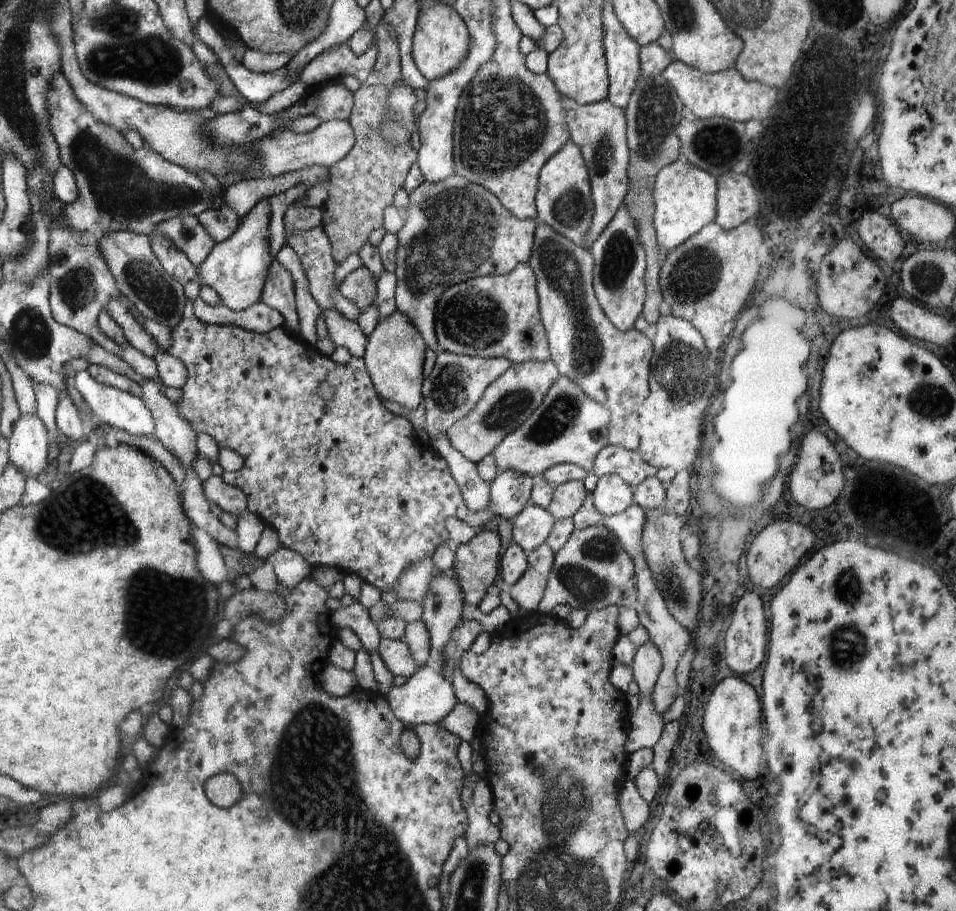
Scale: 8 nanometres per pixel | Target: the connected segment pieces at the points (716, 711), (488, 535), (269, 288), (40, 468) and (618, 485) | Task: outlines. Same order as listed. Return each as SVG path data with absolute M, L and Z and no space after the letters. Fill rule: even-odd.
M724 678L714 687L703 712L703 730L716 758L742 778L752 780L758 776L758 764L762 760L762 704L756 690L740 678Z
M484 531L472 537L467 543L462 542L454 548L454 564L452 574L459 583L461 595L465 603L478 607L486 596L488 587L494 584L498 574L498 554L500 554L500 539L497 532Z
M277 259L270 262L268 278L264 280L264 287L260 301L270 308L280 312L286 322L286 330L289 333L298 333L300 320L298 320L295 304L296 294L294 289L294 278L288 268L284 268Z
M20 414L20 418L14 423L12 436L8 438L10 441L10 463L26 473L27 478L36 479L48 468L50 460L46 456L48 456L48 448L51 447L50 440L48 440L49 433L46 430L46 426L37 414L28 414L28 416Z
M607 474L597 481L593 503L604 517L614 516L633 504L633 490L618 474Z

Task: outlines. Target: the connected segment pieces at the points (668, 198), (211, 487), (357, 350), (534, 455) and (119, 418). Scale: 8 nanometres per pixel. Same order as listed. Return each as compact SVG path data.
M688 160L673 162L658 171L653 192L655 228L660 258L679 247L703 226L714 222L717 213L717 179L705 170L698 169Z
M212 476L202 483L204 496L210 504L216 504L224 512L229 512L235 517L247 510L246 495L236 488L227 484L221 476Z
M333 305L326 307L323 314L332 344L338 350L362 358L366 352L367 337L362 333L358 322L342 316Z
M558 375L530 418L508 433L493 450L497 472L512 469L538 477L555 464L572 463L592 473L596 455L609 444L610 419L608 407L590 399L568 376Z
M87 370L78 371L74 376L74 386L101 426L112 426L133 436L155 436L154 418L142 400L128 392L96 382Z

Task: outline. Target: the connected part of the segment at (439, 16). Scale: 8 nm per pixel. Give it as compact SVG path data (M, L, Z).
M446 3L432 4L420 14L413 35L411 58L418 71L426 80L438 80L442 75L453 71L460 63L469 49L469 32L463 18L455 8Z

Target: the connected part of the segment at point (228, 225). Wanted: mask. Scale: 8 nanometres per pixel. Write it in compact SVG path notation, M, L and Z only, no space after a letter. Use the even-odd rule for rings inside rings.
M224 204L202 212L197 220L202 224L202 228L212 236L215 243L227 240L241 224L241 218L234 214L234 210L228 210L228 206Z

